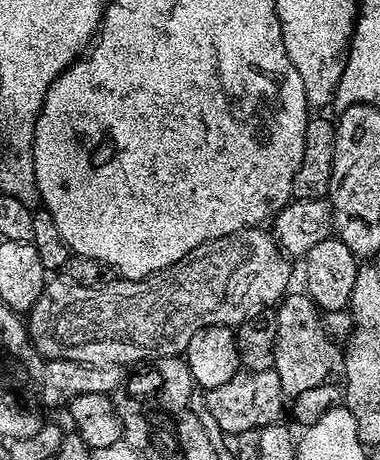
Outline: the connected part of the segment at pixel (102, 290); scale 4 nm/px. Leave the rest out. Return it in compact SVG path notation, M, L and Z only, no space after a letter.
M255 226L243 231L238 231L236 234L228 236L227 239L212 239L208 243L203 243L198 249L191 251L186 257L182 257L182 261L178 261L158 273L148 275L145 279L121 279L116 277L113 278L113 283L108 281L98 287L83 287L77 283L65 281L60 277L53 278L56 279L53 283L52 280L45 282L44 292L40 294L38 301L32 306L32 310L26 319L28 338L31 346L35 348L39 354L41 351L41 353L44 354L43 358L45 360L69 359L70 361L78 363L97 365L125 365L124 363L136 363L132 365L140 365L145 361L151 361L153 359L179 356L190 345L190 337L194 337L194 333L198 333L207 327L222 326L235 328L248 319L263 316L265 312L267 312L264 310L266 310L267 307L269 307L269 309L275 308L289 290L288 282L292 279L292 267L288 264L286 257L288 255L282 250L281 244L277 242L277 240L276 243L272 240L270 232L260 230L264 229Z

